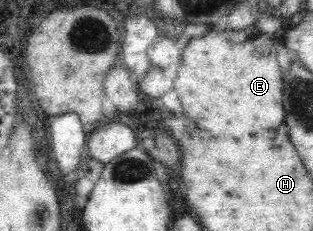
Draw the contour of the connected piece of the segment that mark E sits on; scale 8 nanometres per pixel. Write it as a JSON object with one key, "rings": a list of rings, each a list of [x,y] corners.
{"rings":[[[248,26],[238,32],[215,29],[198,44],[182,48],[176,92],[186,118],[214,138],[276,132],[287,118],[282,106],[283,73],[272,43],[271,37]]]}

